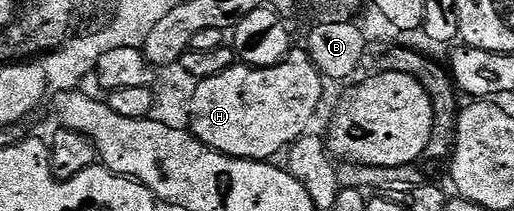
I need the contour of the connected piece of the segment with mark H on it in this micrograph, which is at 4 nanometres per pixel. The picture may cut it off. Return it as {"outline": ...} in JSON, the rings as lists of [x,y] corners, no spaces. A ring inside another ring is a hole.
{"outline":[[[293,50],[280,63],[272,67],[249,67],[234,65],[209,79],[197,82],[194,101],[192,102],[192,136],[202,141],[210,149],[235,159],[258,159],[272,161],[279,151],[287,152],[298,139],[303,139],[313,126],[312,118],[323,95],[325,78],[312,64],[307,50]]]}

